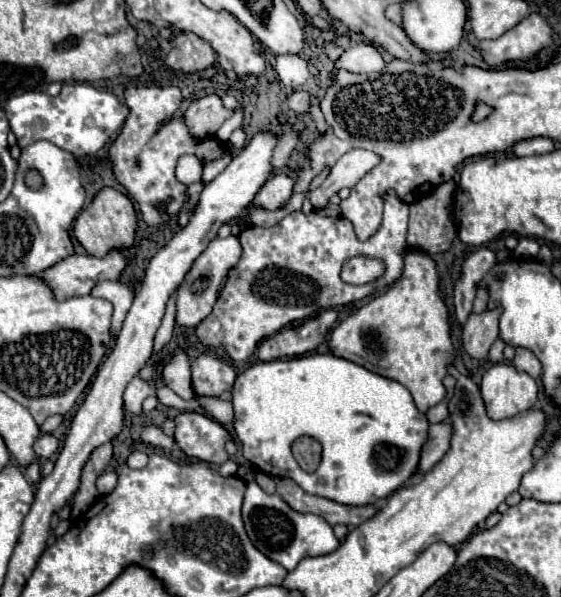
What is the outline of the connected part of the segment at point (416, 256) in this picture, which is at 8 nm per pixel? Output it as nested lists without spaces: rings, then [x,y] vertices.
[[[407,251],[403,277],[369,305],[343,319],[329,339],[329,353],[353,361],[371,373],[393,379],[409,389],[421,413],[445,397],[443,377],[453,359],[447,307],[439,297],[439,275],[433,259],[419,251]]]

